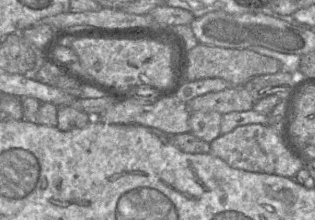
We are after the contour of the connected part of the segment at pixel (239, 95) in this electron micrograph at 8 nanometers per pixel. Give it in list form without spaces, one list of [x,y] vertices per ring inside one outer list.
[[[233,86],[196,97],[187,105],[190,114],[195,111],[215,111],[224,115],[230,112],[254,110],[255,101],[243,86]]]

